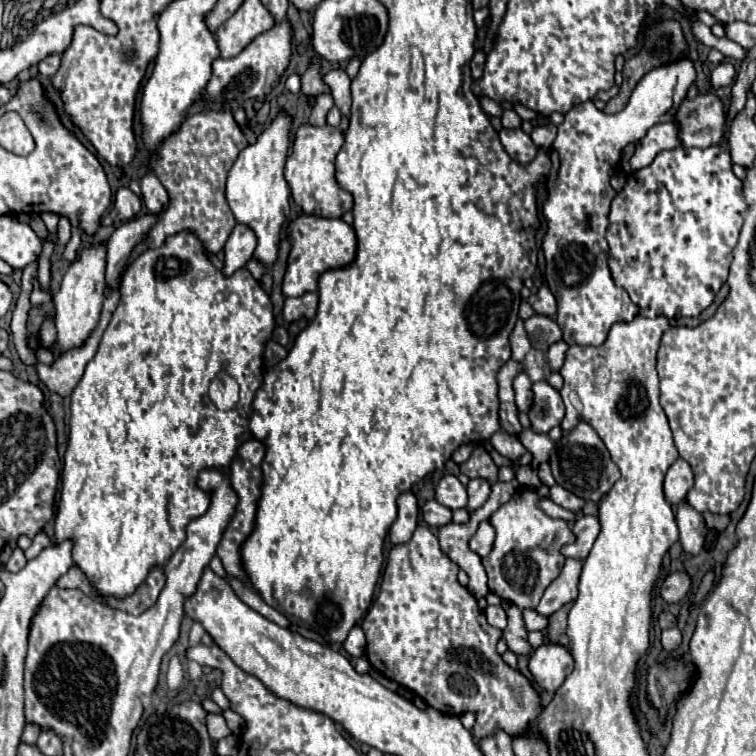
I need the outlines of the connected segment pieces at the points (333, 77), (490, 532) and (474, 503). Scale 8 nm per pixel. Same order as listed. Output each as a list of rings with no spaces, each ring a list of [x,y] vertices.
[[[329,70],[327,74],[323,74],[323,82],[331,88],[331,94],[335,98],[335,106],[341,110],[343,116],[349,118],[349,110],[351,110],[351,80],[343,70]]]
[[[481,522],[479,524],[479,530],[477,534],[471,538],[469,546],[471,550],[477,554],[477,556],[487,556],[491,552],[491,546],[493,546],[493,538],[495,538],[495,530],[489,522]]]
[[[471,480],[467,484],[467,494],[469,494],[469,502],[467,502],[467,512],[475,512],[477,508],[481,508],[485,504],[485,500],[489,498],[491,486],[487,480]]]

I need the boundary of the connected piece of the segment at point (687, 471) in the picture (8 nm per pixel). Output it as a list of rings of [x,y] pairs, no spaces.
[[[679,458],[667,472],[665,476],[665,498],[677,506],[685,500],[687,492],[691,490],[693,486],[693,472],[691,472],[691,466]]]

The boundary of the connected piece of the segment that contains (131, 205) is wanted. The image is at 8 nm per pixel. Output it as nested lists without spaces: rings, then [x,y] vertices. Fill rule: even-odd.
[[[121,188],[115,196],[115,204],[113,204],[113,210],[109,212],[109,216],[113,222],[117,222],[117,220],[127,222],[127,220],[133,220],[141,210],[143,210],[141,200],[129,188]]]

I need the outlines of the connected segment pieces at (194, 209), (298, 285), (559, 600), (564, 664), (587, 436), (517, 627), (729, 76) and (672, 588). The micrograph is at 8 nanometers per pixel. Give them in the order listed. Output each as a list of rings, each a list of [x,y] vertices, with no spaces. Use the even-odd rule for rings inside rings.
[[[201,110],[183,122],[181,130],[161,146],[159,160],[153,162],[155,176],[169,192],[169,206],[145,238],[135,244],[131,256],[127,258],[127,266],[147,248],[161,248],[167,236],[183,230],[199,236],[209,252],[219,254],[223,250],[237,224],[225,198],[225,180],[231,164],[243,148],[247,148],[247,140],[229,110]]]
[[[301,216],[289,226],[291,236],[291,254],[289,266],[283,278],[283,296],[301,296],[305,292],[317,290],[317,280],[325,270],[349,266],[357,254],[357,236],[355,230],[343,220],[333,218],[317,218],[317,216]]]
[[[567,560],[561,574],[547,586],[547,590],[541,596],[541,602],[537,604],[535,612],[541,616],[551,616],[557,612],[563,604],[573,602],[577,596],[577,584],[579,584],[579,572],[581,572],[579,560]]]
[[[543,644],[529,658],[529,672],[539,688],[555,692],[573,670],[573,656],[561,644]]]
[[[579,422],[571,432],[563,434],[561,440],[555,442],[549,464],[553,468],[553,476],[559,486],[567,488],[569,492],[573,492],[575,496],[579,496],[583,500],[593,500],[593,502],[601,502],[621,476],[617,464],[613,464],[607,448],[605,448],[603,440],[587,422]]]
[[[489,594],[487,596],[489,604],[501,604],[509,616],[509,624],[503,630],[503,640],[507,642],[507,648],[515,654],[531,654],[531,646],[527,642],[527,630],[523,626],[523,618],[521,618],[521,610],[513,604],[507,604],[503,600],[499,600],[497,596]]]
[[[729,62],[719,64],[711,73],[710,86],[716,90],[719,87],[728,86],[735,81],[736,70]]]
[[[675,572],[663,580],[659,594],[665,602],[673,604],[673,602],[679,602],[689,592],[689,586],[691,586],[691,576],[685,572]]]

